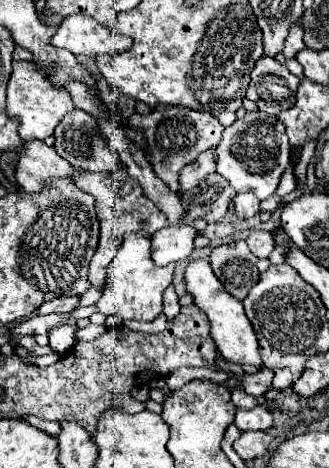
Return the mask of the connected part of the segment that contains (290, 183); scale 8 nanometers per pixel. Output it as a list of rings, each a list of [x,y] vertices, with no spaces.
[[[289,163],[287,169],[285,169],[283,175],[281,175],[281,183],[279,183],[279,187],[277,187],[277,195],[279,195],[279,197],[285,197],[285,195],[289,195],[293,189],[295,189],[295,163]]]

